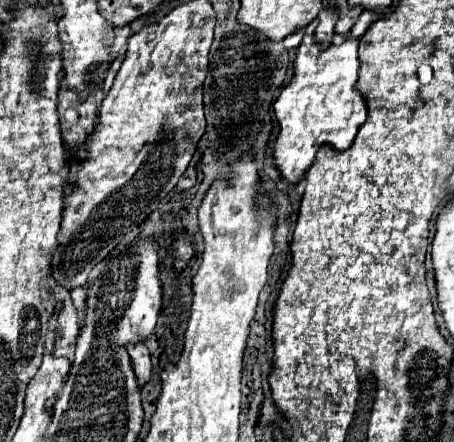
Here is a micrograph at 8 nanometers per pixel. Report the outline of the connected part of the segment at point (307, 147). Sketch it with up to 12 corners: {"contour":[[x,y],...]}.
{"contour":[[306,28],[274,102],[274,164],[302,180],[320,146],[366,120],[358,38],[320,48]]}

